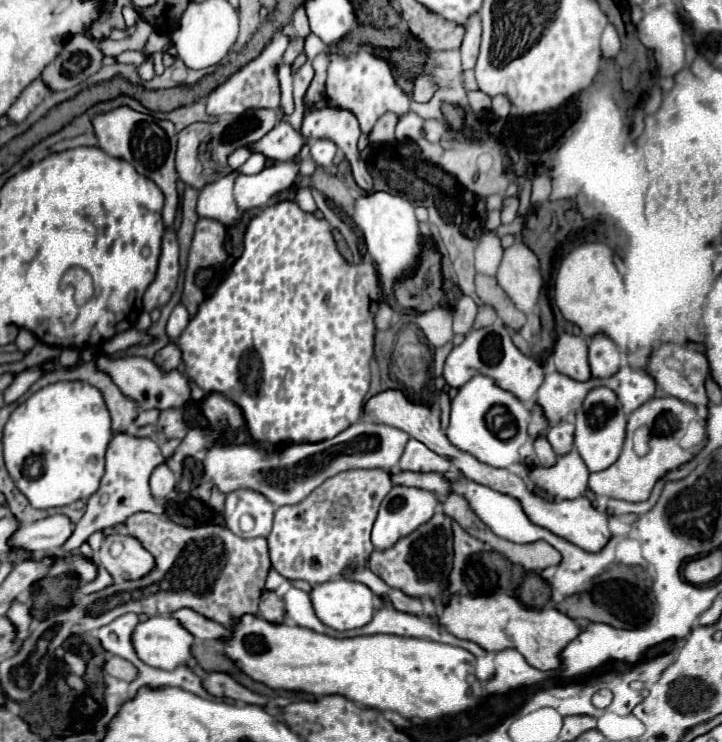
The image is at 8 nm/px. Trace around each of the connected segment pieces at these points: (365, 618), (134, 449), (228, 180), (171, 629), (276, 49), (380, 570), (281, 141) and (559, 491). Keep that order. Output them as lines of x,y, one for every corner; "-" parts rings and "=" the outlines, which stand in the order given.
328,580
324,584
314,584
312,592
310,592
312,604
314,604
314,612
316,616
330,628
334,630
354,630
354,628
362,628
366,626
376,610
376,598
372,594
372,590
356,580
=
114,434
112,442
108,446
108,452
106,452
106,472
102,476
100,488
96,490
96,494
92,494
88,498
86,512
84,512
82,520
74,524
72,536
60,548
62,554
66,556
66,554
76,552
82,546
82,542
88,540
90,534
94,534
96,530
120,524
136,512
163,514
165,501
154,499
150,494
150,488
148,488
148,480
150,480
152,470
156,466
160,466
162,462
166,462
166,458
162,456
158,444
152,442
150,438
136,438
130,434
=
232,170
208,186
204,186
199,193
196,211
201,218
212,218
222,222
226,228
234,226
240,220
240,210
232,198
232,186
238,170
=
152,616
146,622
140,622
134,632
134,648
140,660
162,670
174,670
176,666
186,664
192,658
192,642
194,636
172,616
=
276,32
272,42
264,48
264,52
254,58
250,64
246,64
242,70
238,70
234,76
230,76
224,84
220,84
208,98
206,98
206,112
210,116
222,116
222,114
242,114
248,108
278,108
280,106
280,84
278,76
274,72
276,64
282,60
286,48
290,44
290,36
284,36
282,32
=
438,510
432,520
422,524
416,532
400,538
388,550
374,550
368,566
370,570
380,576
388,586
400,588
408,596
428,596
436,600
448,586
448,574
452,570
452,518
=
282,120
280,124
276,124
276,128
272,128
272,132
268,132
268,136
258,140
250,148
254,152
262,152
270,160
284,162
284,160
296,160
304,144
306,144
304,136
=
576,450
568,456
558,456
556,466
552,468
536,466
530,472
536,486
552,494
556,500
574,500
576,496
582,496
588,488
588,476
590,472

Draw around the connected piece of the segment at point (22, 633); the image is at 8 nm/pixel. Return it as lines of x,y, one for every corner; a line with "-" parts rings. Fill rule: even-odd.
16,600
10,610
8,610
8,618
12,620
12,624
18,628
16,630
16,642
22,642
28,638
28,624
32,622
32,614
30,614
30,604
26,600

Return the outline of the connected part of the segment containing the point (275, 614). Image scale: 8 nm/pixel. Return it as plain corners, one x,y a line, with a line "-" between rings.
264,590
260,600
260,616
272,624
284,622
284,602
274,592

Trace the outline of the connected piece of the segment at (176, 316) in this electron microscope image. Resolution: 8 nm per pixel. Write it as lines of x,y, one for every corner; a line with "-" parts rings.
178,304
178,306
172,310
172,316
170,316
168,326
166,326
168,336
170,336
170,338
180,336
180,332
188,326
188,320
190,320
190,316
188,316
186,306
184,306
184,304

